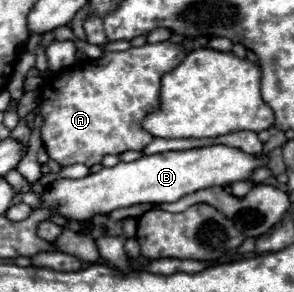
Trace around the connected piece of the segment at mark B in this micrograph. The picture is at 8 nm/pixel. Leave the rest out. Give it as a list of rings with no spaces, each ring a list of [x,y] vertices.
[[[208,146],[186,152],[162,152],[142,156],[136,162],[120,162],[114,168],[102,168],[96,174],[88,174],[78,180],[54,180],[44,192],[46,206],[60,206],[60,214],[66,220],[90,220],[94,214],[108,214],[116,208],[134,204],[162,204],[176,202],[186,194],[194,194],[204,188],[230,186],[252,176],[260,166],[268,164],[268,156],[252,156],[232,146]]]

